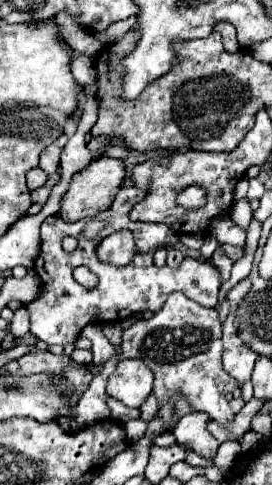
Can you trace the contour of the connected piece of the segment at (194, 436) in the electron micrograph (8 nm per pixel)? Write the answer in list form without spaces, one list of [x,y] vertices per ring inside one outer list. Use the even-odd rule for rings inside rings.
[[[191,412],[183,416],[171,430],[175,436],[175,442],[183,448],[189,446],[199,456],[205,456],[205,458],[215,456],[219,442],[209,434],[207,430],[209,422],[211,422],[209,414],[203,414],[203,412]]]

